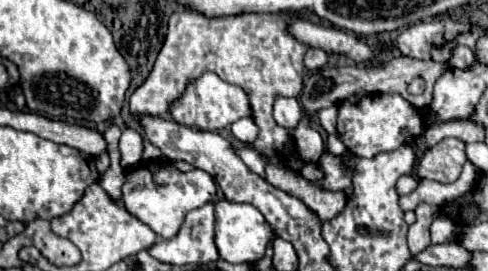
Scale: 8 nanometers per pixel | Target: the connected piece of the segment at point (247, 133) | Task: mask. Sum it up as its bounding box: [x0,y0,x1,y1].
[231,118,257,142]

